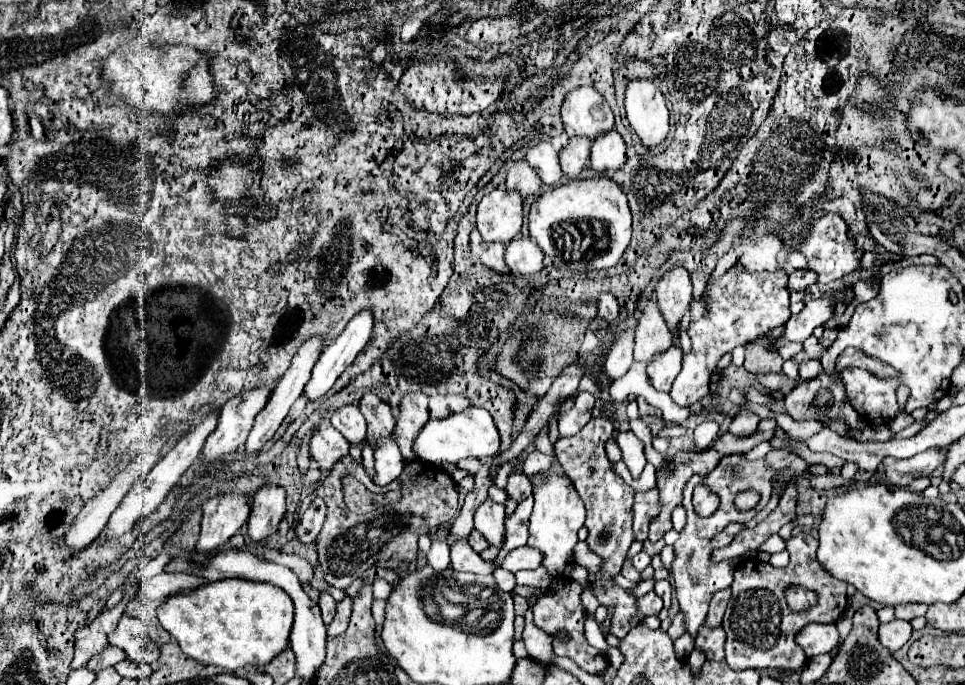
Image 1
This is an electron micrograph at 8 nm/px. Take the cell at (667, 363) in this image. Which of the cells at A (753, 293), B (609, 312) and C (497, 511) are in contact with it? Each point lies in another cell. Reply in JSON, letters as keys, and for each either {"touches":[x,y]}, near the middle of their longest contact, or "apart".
{"A":{"touches":[678,374]},"B":"apart","C":"apart"}

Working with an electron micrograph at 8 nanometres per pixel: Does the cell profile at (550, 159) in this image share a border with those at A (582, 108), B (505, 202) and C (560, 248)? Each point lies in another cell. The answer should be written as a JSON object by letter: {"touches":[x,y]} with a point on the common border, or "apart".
{"A":"apart","B":"apart","C":{"touches":[556,186]}}

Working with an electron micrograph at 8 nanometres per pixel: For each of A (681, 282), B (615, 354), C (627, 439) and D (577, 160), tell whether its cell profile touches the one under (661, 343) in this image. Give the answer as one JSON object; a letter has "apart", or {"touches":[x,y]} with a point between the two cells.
{"A":{"touches":[663,318]},"B":{"touches":[633,346]},"C":"apart","D":"apart"}

